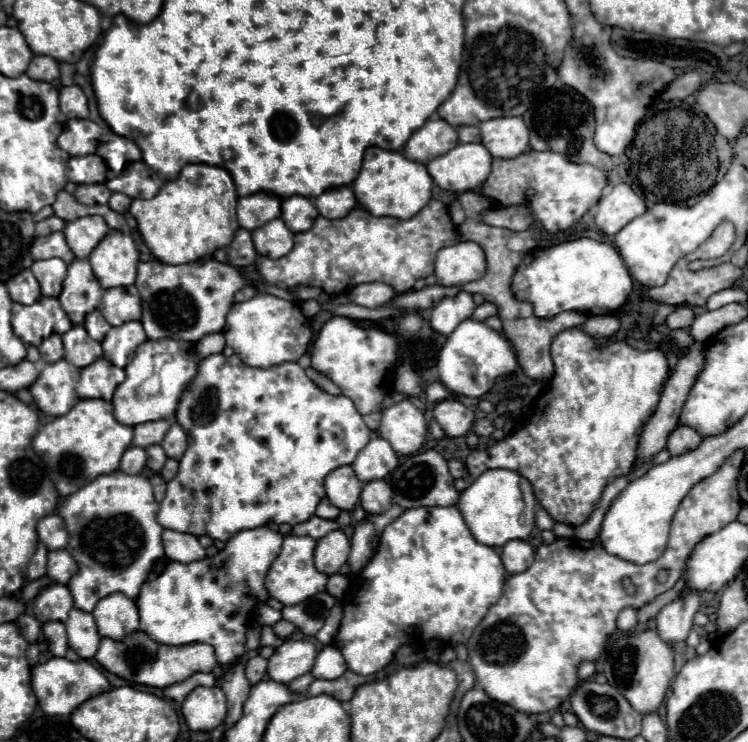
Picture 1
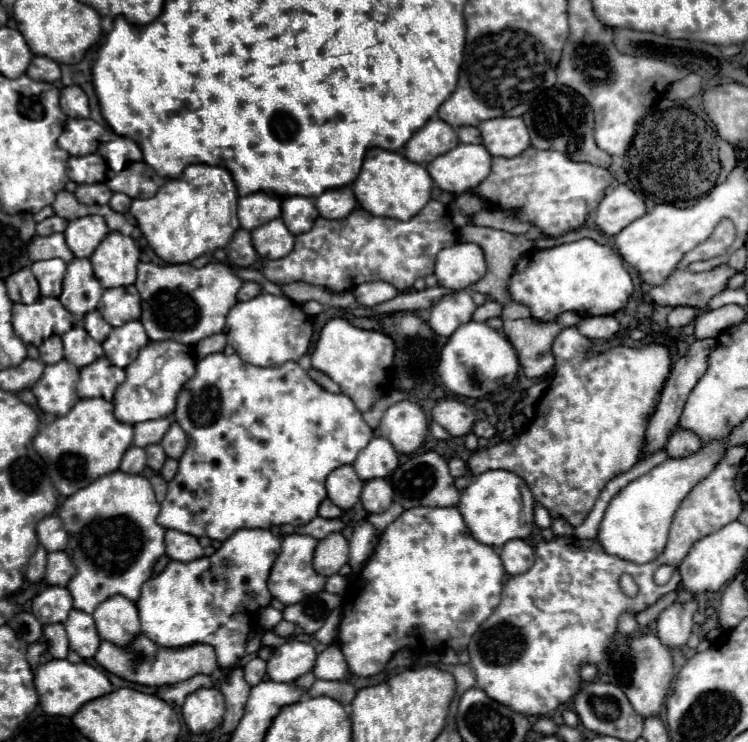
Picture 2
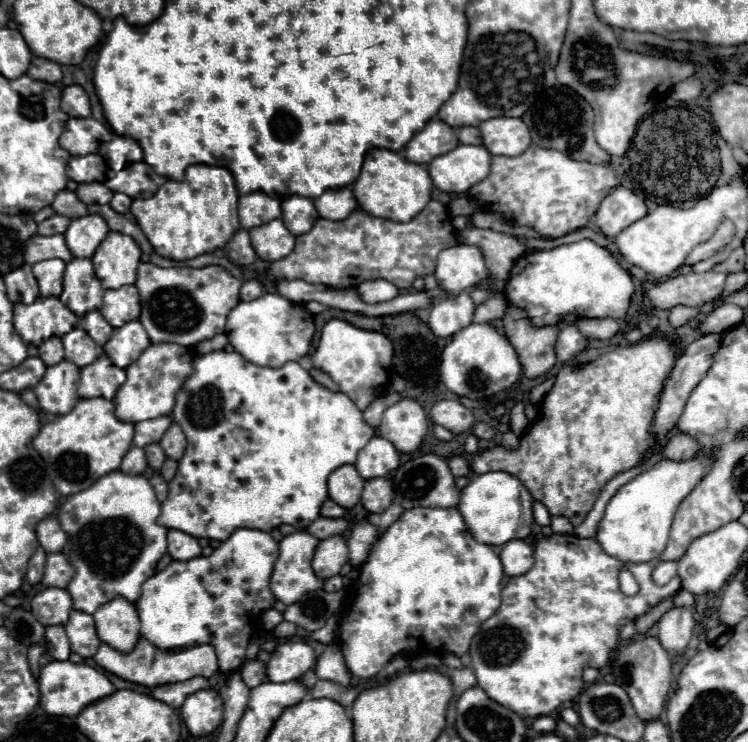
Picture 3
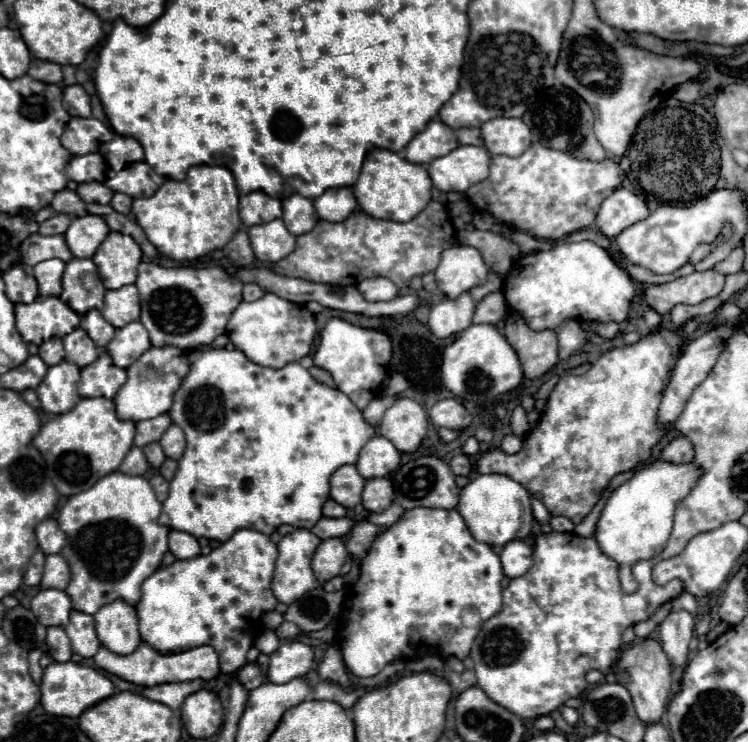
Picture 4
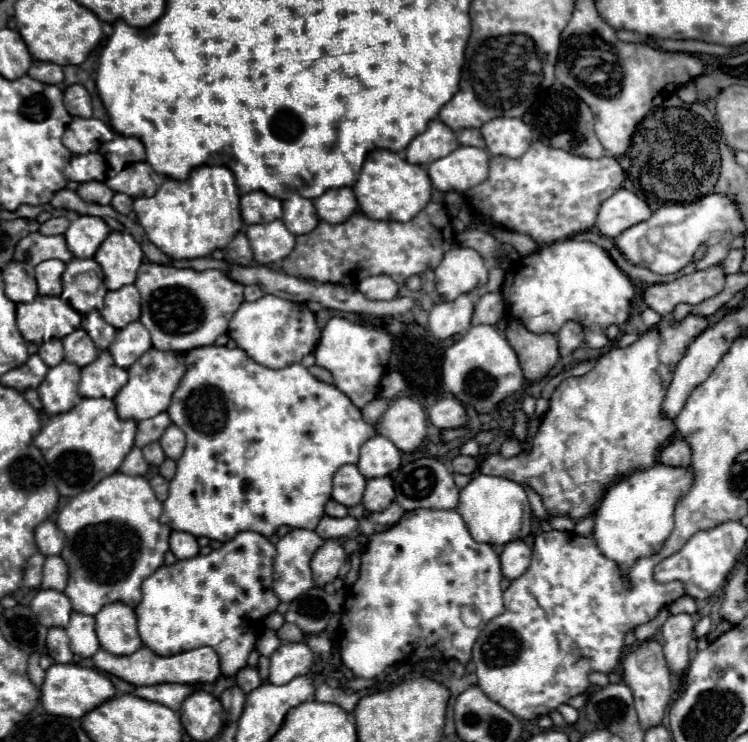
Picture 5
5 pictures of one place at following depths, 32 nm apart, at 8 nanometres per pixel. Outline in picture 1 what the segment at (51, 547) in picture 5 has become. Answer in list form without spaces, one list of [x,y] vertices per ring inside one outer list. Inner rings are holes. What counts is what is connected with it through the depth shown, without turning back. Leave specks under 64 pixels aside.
[[[50,514],[38,522],[38,538],[48,550],[62,550],[68,544],[68,532],[58,514]]]

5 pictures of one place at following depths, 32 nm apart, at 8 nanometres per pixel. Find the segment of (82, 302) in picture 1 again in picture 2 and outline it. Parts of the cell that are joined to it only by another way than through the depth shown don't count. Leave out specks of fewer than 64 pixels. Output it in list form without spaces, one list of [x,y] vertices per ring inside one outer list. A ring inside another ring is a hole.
[[[74,258],[68,264],[66,276],[64,276],[64,290],[60,294],[60,302],[64,304],[64,308],[78,322],[88,312],[100,308],[102,294],[104,294],[104,288],[96,280],[90,260]]]

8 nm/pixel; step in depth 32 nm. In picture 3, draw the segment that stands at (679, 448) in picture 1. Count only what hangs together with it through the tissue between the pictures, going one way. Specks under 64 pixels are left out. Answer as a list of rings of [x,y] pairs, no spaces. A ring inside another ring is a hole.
[[[682,432],[672,436],[668,440],[668,444],[662,448],[662,456],[666,460],[676,460],[676,462],[690,460],[690,458],[696,456],[696,452],[698,452],[698,444],[690,436],[686,436]]]

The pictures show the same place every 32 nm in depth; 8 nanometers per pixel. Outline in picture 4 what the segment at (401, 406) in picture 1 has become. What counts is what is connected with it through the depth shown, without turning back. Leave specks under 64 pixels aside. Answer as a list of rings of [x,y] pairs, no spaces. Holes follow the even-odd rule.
[[[398,398],[378,424],[378,434],[392,440],[400,452],[414,452],[422,444],[428,430],[428,416],[424,408],[410,400]]]

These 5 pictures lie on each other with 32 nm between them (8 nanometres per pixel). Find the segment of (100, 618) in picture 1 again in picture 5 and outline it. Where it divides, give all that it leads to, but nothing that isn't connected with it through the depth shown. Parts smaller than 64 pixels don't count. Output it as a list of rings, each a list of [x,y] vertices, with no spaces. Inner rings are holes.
[[[114,602],[104,606],[96,616],[96,636],[100,646],[114,656],[128,656],[142,648],[136,630],[136,614],[130,606]]]

